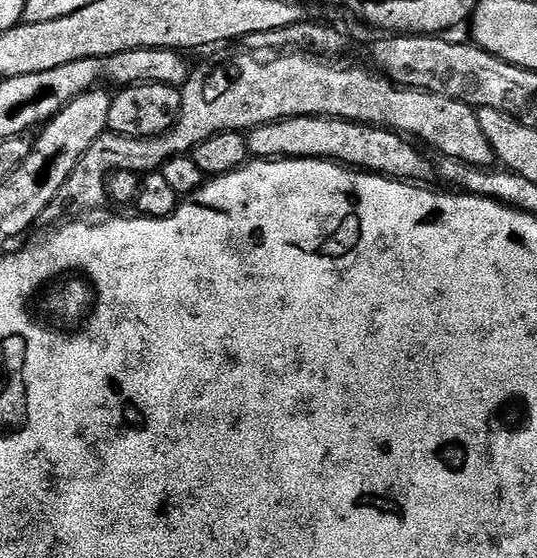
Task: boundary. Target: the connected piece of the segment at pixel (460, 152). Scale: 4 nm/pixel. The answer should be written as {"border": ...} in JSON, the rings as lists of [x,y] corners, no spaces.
{"border":[[[239,48],[228,49],[231,50],[228,54],[215,54],[192,69],[187,78],[183,107],[179,109],[175,123],[164,134],[130,138],[108,132],[93,140],[89,152],[81,156],[69,180],[61,184],[61,192],[53,196],[46,221],[58,223],[64,217],[63,210],[72,210],[75,213],[72,215],[79,216],[82,210],[95,210],[108,204],[108,175],[117,170],[131,170],[140,176],[159,172],[169,160],[190,155],[197,144],[209,140],[209,136],[217,136],[226,130],[246,132],[261,124],[297,116],[366,122],[368,126],[382,126],[385,130],[410,136],[424,147],[432,146],[436,155],[445,158],[484,168],[496,165],[493,148],[489,140],[485,140],[485,132],[481,132],[476,107],[461,100],[424,90],[400,88],[374,68],[335,66],[339,64],[323,56],[302,52],[275,52],[264,56],[246,48],[235,49]]]}

